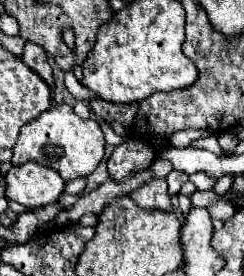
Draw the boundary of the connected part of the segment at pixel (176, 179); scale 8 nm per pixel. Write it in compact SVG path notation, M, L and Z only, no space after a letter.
M172 170L168 176L166 176L166 182L168 182L168 192L170 192L170 196L172 194L178 194L178 190L180 190L180 186L186 182L186 174L182 174L180 170Z

